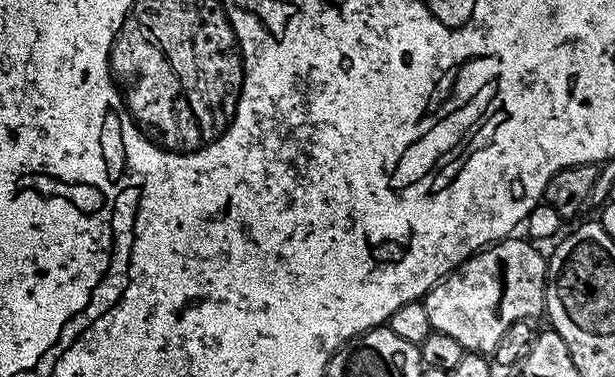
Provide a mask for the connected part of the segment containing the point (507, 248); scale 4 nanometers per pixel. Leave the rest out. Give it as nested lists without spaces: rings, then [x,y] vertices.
[[[506,238],[497,241],[496,244],[490,244],[489,247],[476,252],[469,260],[464,260],[454,272],[450,272],[444,280],[437,281],[437,285],[423,297],[423,302],[427,306],[427,318],[431,318],[431,326],[434,332],[442,332],[447,334],[447,338],[455,338],[455,342],[459,342],[459,346],[463,346],[466,352],[479,352],[482,354],[492,354],[496,347],[499,346],[500,339],[503,338],[504,331],[511,327],[513,323],[521,321],[532,321],[533,316],[541,316],[545,311],[545,282],[547,279],[547,260],[536,243],[530,242],[528,239],[522,238]]]

